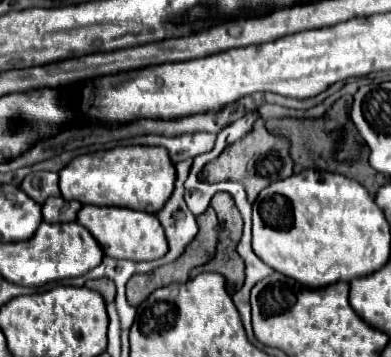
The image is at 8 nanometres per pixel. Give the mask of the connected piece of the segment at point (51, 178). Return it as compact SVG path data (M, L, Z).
M35 171L29 173L23 183L21 189L39 205L45 203L47 197L59 195L59 175L53 171Z

